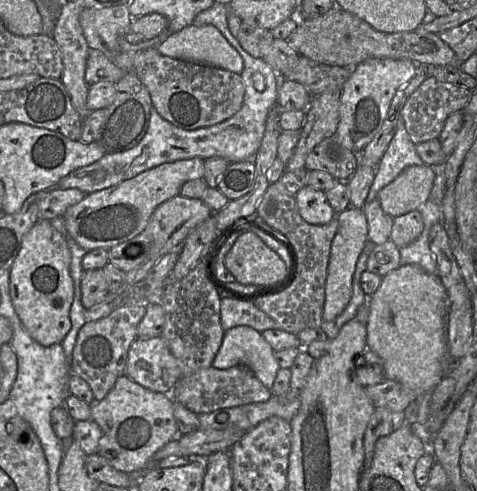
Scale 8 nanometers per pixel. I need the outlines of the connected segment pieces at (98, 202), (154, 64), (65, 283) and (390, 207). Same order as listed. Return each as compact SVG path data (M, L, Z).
M200 157L163 163L115 186L87 194L63 215L67 231L87 251L109 249L142 233L161 203L178 195L186 182L203 177L204 159Z
M156 47L136 52L133 71L149 91L152 107L158 114L185 130L221 123L235 115L243 104L245 87L240 74L164 56Z
M39 220L24 236L9 270L9 291L16 314L31 338L45 347L61 344L71 329L70 308L74 298L74 283L70 263L71 253L65 237L51 225L50 220Z
M421 164L406 167L378 194L384 212L396 217L417 209L430 197L436 169L433 165Z

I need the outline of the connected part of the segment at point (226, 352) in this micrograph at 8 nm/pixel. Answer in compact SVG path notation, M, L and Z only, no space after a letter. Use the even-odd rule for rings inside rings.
M239 325L225 331L222 344L212 362L212 367L227 369L238 364L245 365L254 372L264 386L271 389L280 369L274 353L275 351L261 332L247 325Z

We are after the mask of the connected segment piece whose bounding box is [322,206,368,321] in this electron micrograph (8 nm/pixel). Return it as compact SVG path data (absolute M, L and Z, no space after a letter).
M350 206L337 213L337 218L339 226L331 244L322 313L323 321L334 320L348 305L352 296L352 281L357 260L368 239L368 222L363 209Z

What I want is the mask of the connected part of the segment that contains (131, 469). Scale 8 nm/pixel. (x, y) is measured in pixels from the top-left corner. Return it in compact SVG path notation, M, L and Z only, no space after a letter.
M126 375L116 380L102 400L90 405L91 419L102 431L98 453L121 472L139 475L151 468L154 453L178 436L171 395L149 390Z

